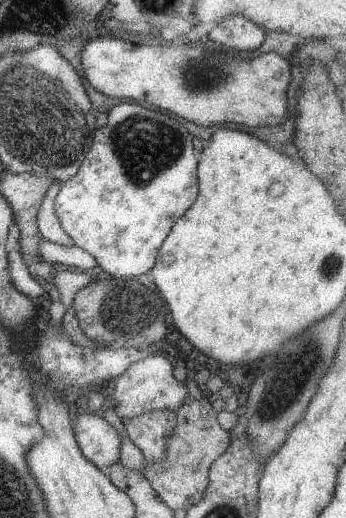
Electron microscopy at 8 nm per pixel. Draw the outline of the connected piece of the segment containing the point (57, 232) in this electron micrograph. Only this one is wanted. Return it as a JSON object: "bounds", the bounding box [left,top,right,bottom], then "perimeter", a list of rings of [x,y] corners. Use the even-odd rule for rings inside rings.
{"bounds":[36,179,73,247],"perimeter":[[[55,179],[44,193],[36,216],[37,228],[44,241],[70,247],[73,245],[72,238],[60,227],[54,211],[53,201],[58,193],[59,186],[60,182]]]}

